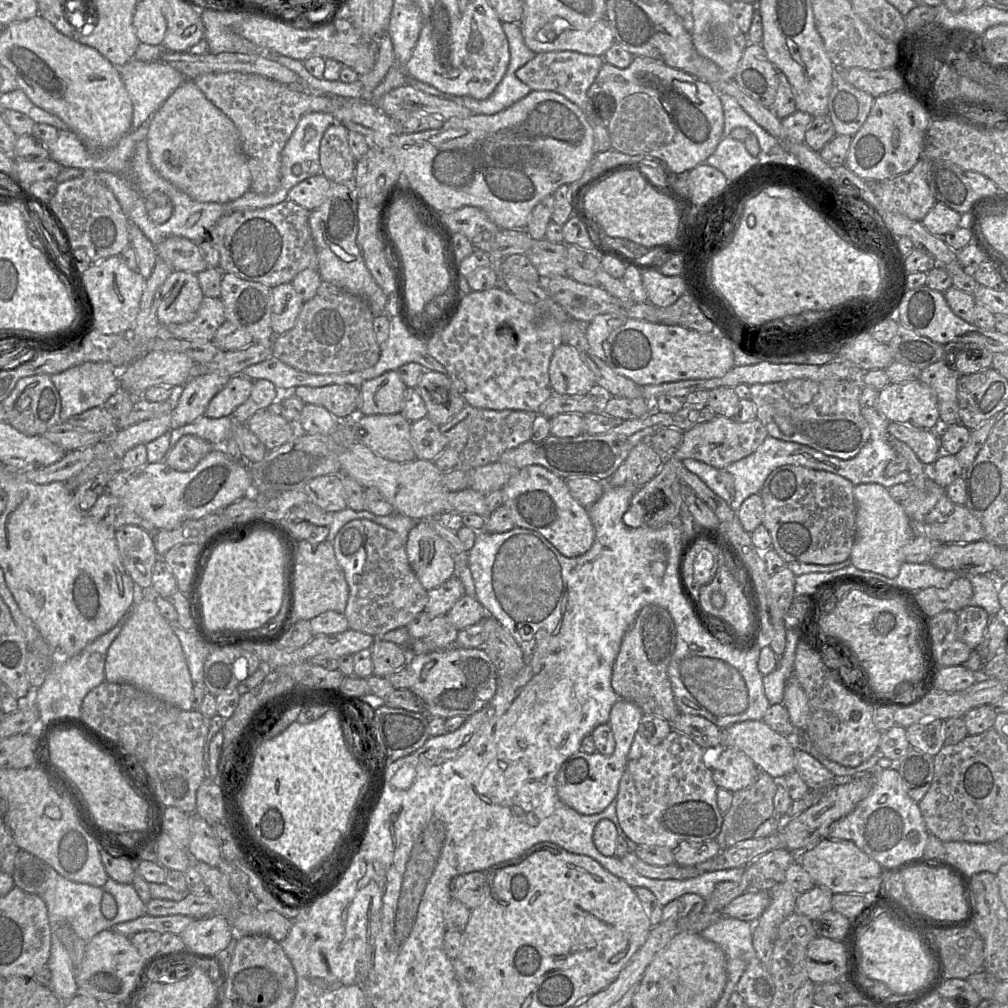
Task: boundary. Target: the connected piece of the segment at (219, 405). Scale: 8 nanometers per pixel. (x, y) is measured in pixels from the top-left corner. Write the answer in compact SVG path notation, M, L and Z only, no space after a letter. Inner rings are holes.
M243 375L231 377L211 399L204 415L210 418L232 416L234 410L249 398L252 389L253 381L249 378Z

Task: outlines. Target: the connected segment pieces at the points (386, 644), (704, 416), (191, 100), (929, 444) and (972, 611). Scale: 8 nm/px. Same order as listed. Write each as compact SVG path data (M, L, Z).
M375 640L370 650L373 675L378 677L387 677L403 668L409 659L404 648L390 641Z
M686 405L676 413L653 410L645 417L622 421L603 434L583 433L575 437L558 437L551 434L539 442L529 440L505 451L498 462L517 469L530 465L543 466L565 481L570 478L591 478L604 483L608 482L639 442L648 440L660 429L675 428L687 431L698 424L712 421L715 417L715 413L708 405L704 408L692 408Z
M186 79L152 115L146 141L153 168L197 202L228 203L250 190L251 172L237 127L206 98L193 80Z
M890 422L887 430L891 437L906 443L924 465L931 466L941 454L937 429L925 430Z
M967 606L957 613L957 637L975 649L982 641L991 616L979 606Z

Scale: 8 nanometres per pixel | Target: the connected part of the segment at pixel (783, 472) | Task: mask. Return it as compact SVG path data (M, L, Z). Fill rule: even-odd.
M785 465L772 471L760 491L764 516L762 525L772 538L772 548L785 563L836 564L850 557L856 533L854 485L848 479L822 470Z

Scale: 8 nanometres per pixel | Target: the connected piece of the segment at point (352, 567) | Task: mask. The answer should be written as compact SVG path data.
M368 519L347 522L336 534L333 548L349 586L344 615L350 629L375 636L406 625L428 601L423 588L409 565L405 545L399 535Z

